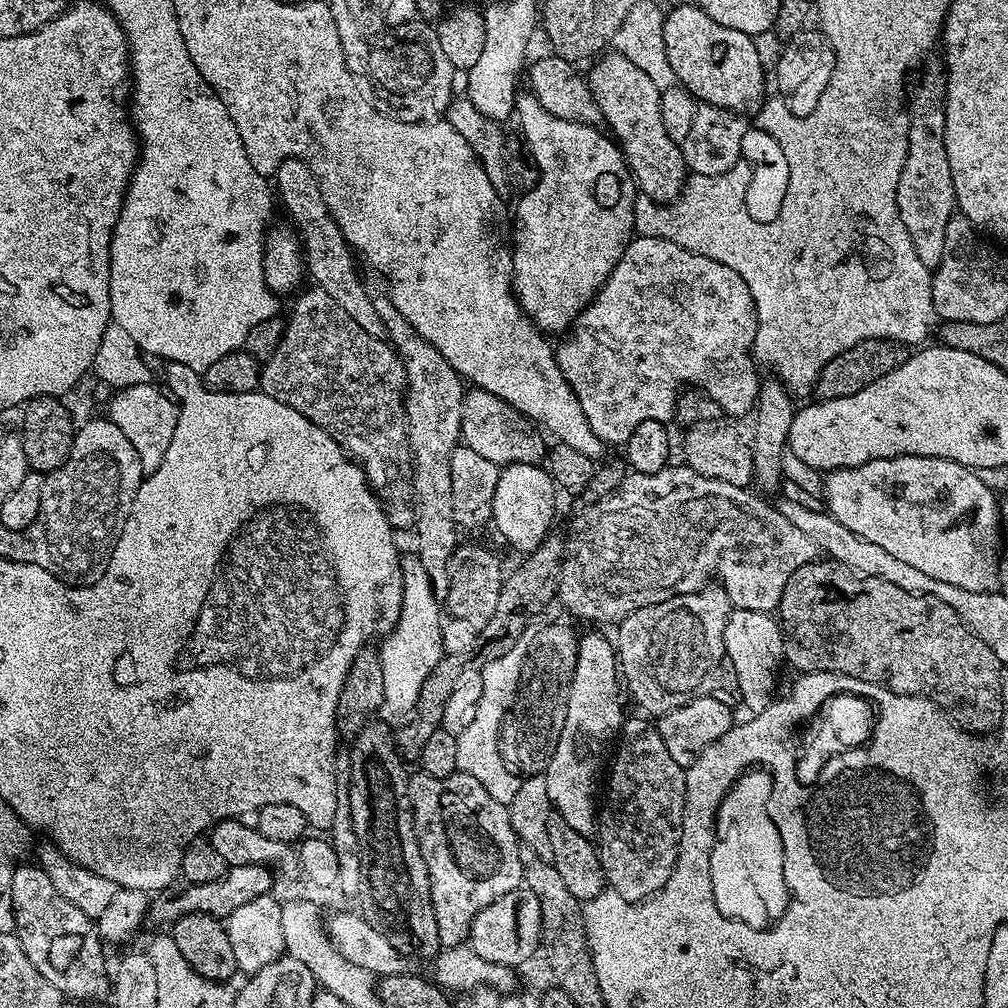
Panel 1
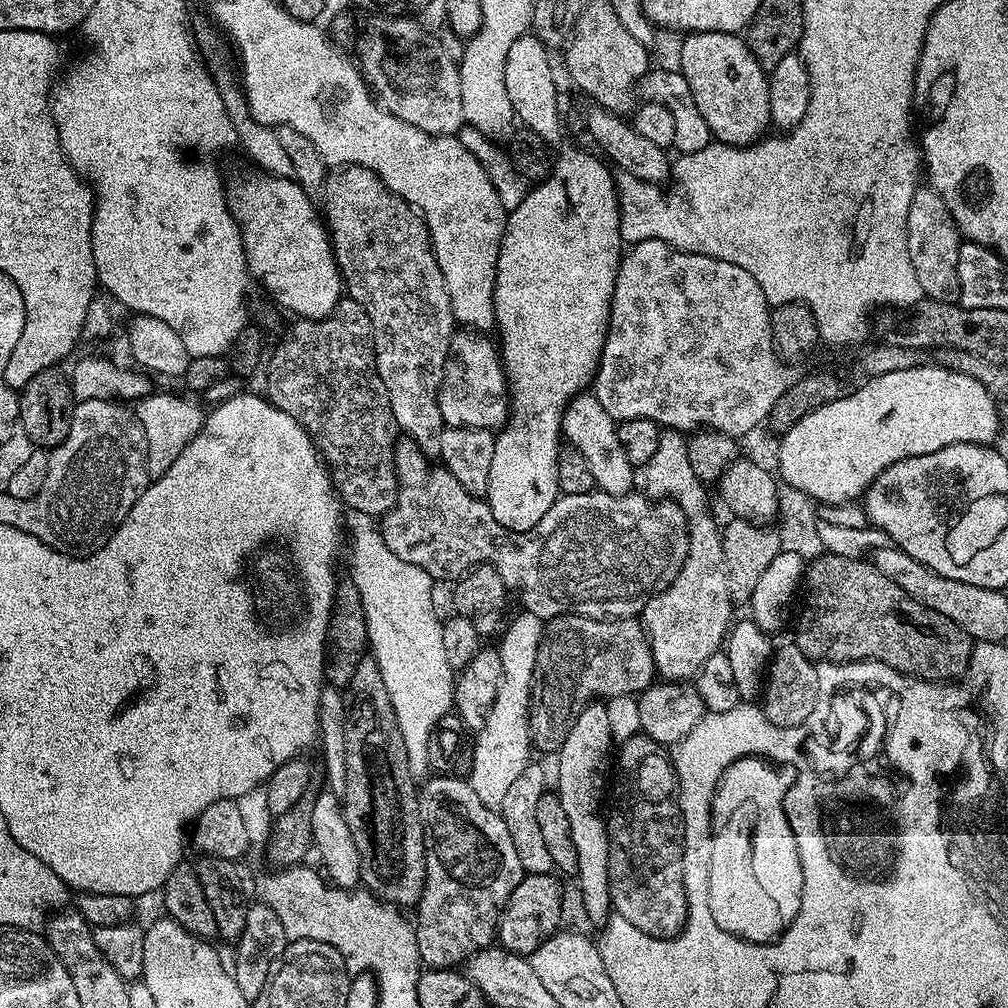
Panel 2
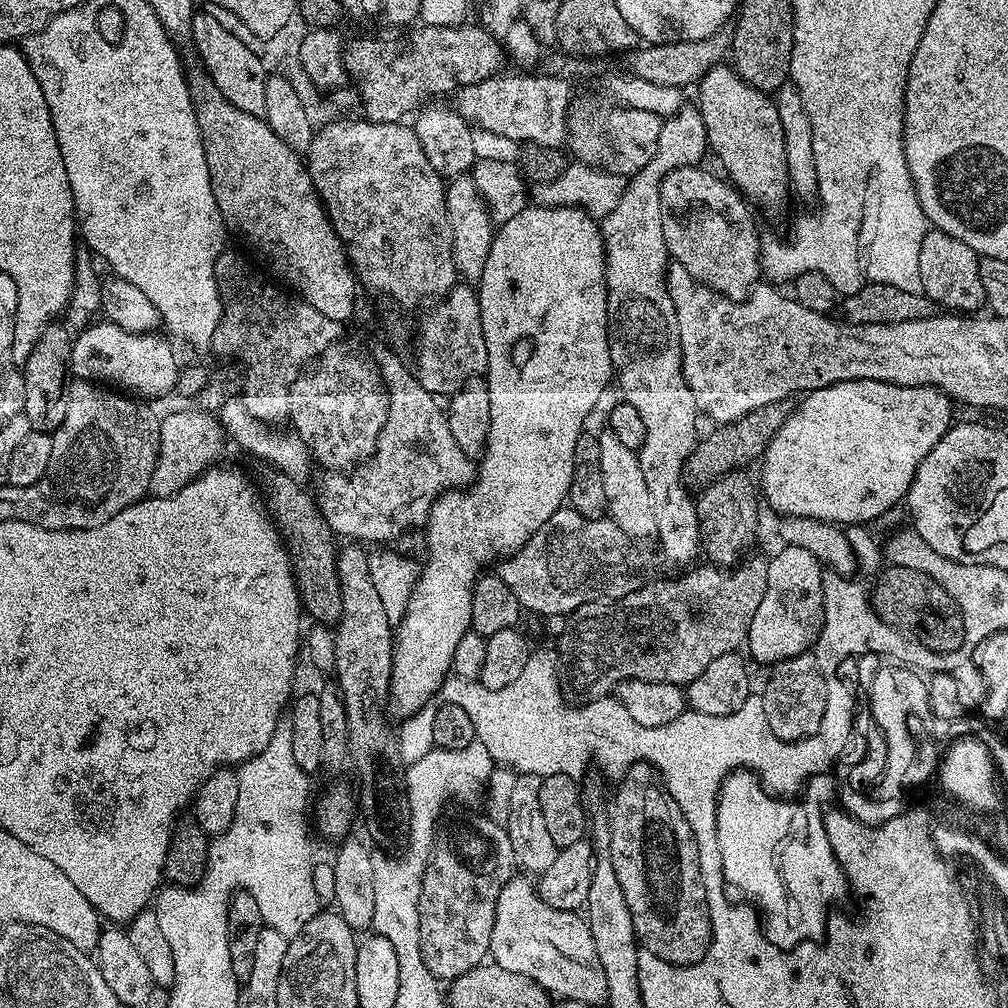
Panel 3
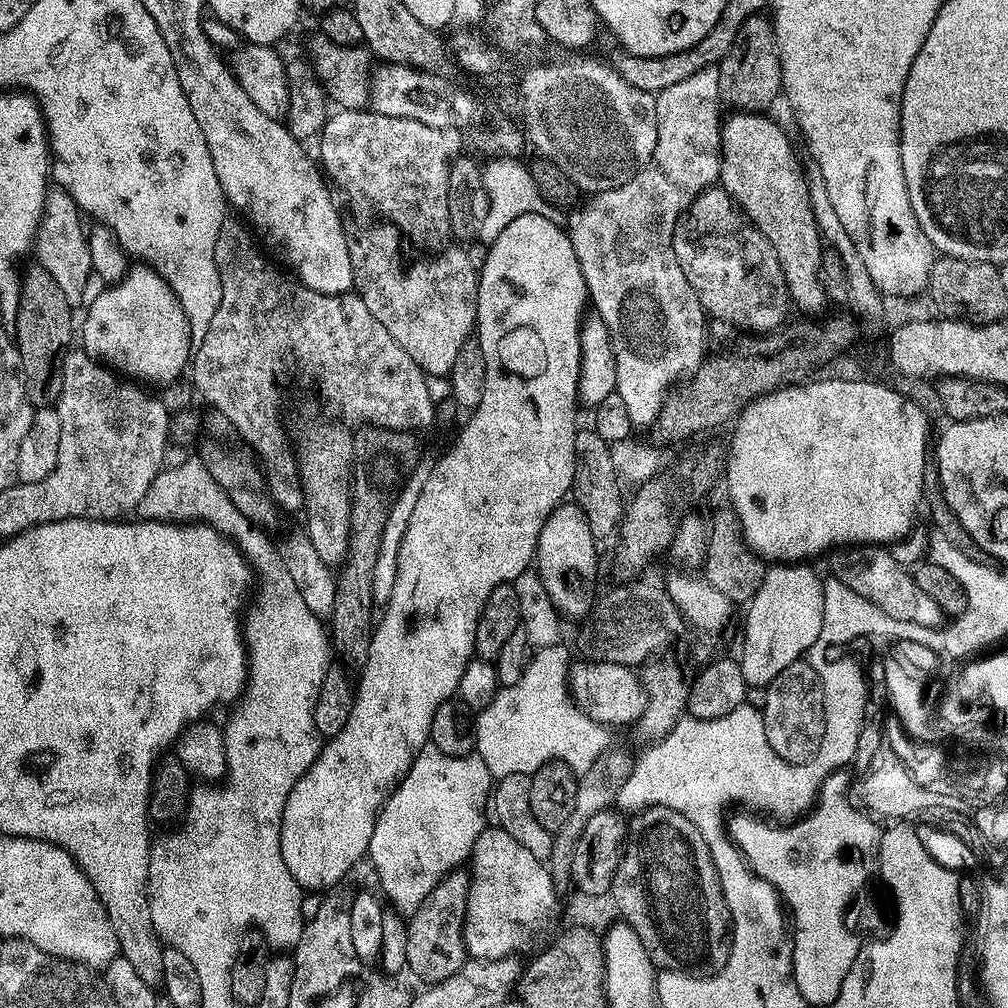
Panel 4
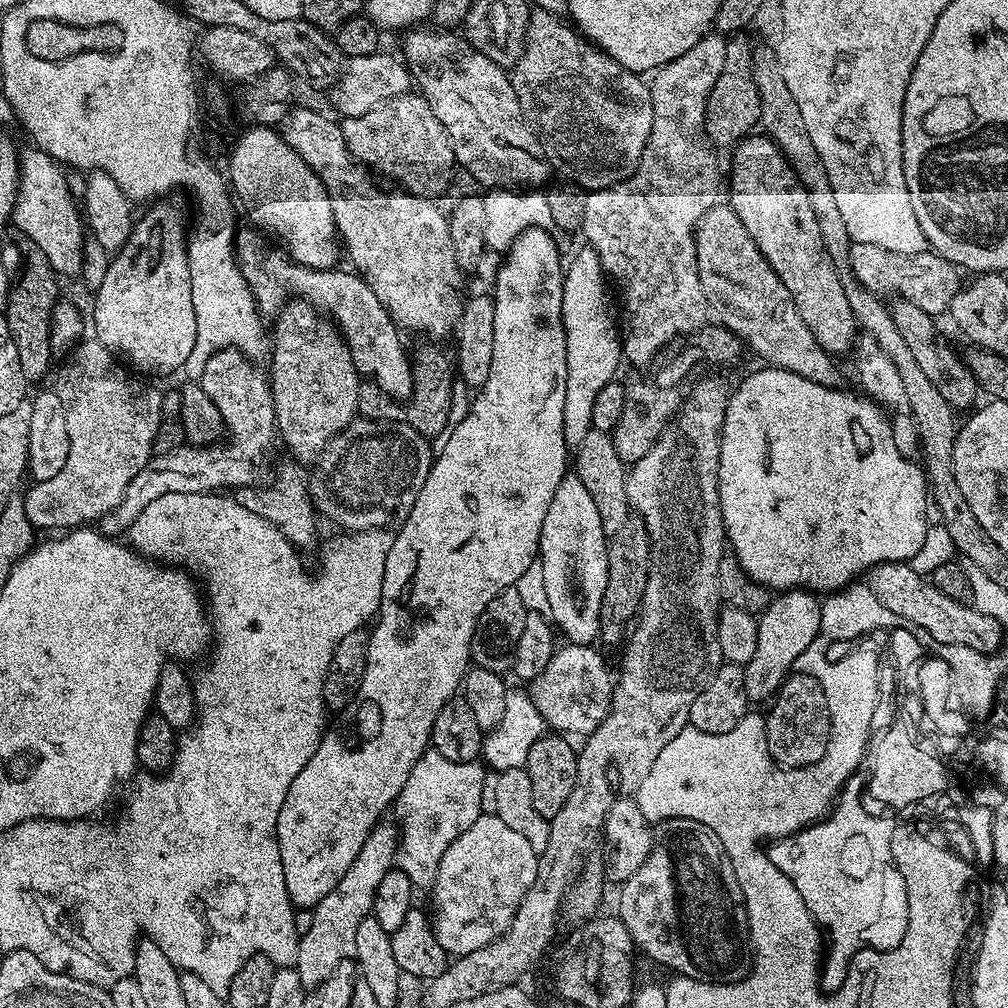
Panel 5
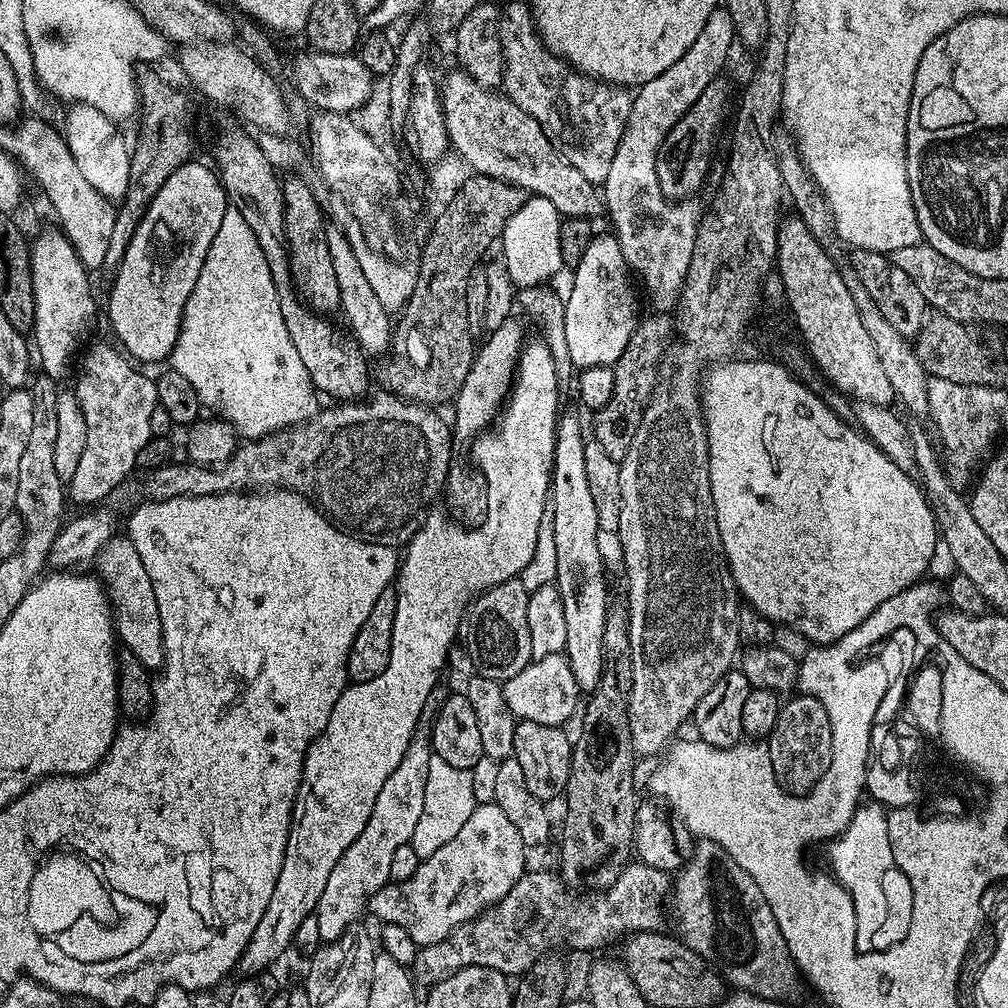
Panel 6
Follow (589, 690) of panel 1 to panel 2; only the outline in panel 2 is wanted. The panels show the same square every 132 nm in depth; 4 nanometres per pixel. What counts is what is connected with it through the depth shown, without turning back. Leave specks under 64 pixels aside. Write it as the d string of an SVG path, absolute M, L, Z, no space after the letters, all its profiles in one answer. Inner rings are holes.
M593 702L584 708L567 735L566 742L557 753L558 786L556 793L568 818L569 841L576 850L578 888L580 900L589 918L603 925L612 910L612 893L609 886L610 839L607 832L602 800L606 792L606 778L610 768L610 754L614 752L614 739L610 728L607 705Z

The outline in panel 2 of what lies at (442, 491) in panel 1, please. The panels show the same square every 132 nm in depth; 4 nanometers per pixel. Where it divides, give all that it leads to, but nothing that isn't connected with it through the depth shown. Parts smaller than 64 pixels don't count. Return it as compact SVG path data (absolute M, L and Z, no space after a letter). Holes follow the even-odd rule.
M344 166L329 171L324 181L323 200L322 214L347 299L358 302L358 306L370 314L379 375L387 385L392 408L408 428L404 436L415 442L425 454L439 453L442 438L439 433L440 407L432 397L440 392L440 384L444 381L444 368L448 365L454 335L454 317L446 278L442 278L442 270L436 261L428 227L412 205L393 194L370 168Z

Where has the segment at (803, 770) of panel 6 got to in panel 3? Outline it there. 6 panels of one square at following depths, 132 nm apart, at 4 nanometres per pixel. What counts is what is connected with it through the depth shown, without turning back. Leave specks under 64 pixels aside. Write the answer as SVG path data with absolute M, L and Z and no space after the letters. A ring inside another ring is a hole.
M803 652L784 659L770 669L770 676L760 695L763 698L763 714L774 736L782 741L796 743L812 736L822 722L826 706L825 673L817 666L815 653Z

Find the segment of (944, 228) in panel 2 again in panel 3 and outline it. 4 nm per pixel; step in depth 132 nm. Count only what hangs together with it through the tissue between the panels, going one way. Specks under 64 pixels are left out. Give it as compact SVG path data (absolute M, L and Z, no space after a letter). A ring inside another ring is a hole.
M928 231L922 238L922 250L918 250L918 274L922 274L922 291L929 296L933 305L951 310L956 314L976 314L985 307L986 290L982 286L982 274L980 273L980 260L966 242L958 242L958 238L950 238L950 234Z

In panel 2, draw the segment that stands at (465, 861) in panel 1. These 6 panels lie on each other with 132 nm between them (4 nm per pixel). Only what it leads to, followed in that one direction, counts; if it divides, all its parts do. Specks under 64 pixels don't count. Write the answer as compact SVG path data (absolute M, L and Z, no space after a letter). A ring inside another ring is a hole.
M436 774L431 778L425 779L418 788L420 821L424 827L426 878L418 905L419 923L416 922L414 927L421 961L429 969L452 970L497 939L500 914L526 873L503 815L497 809L486 806L482 798L474 794L467 779L460 777L459 780L456 774Z

